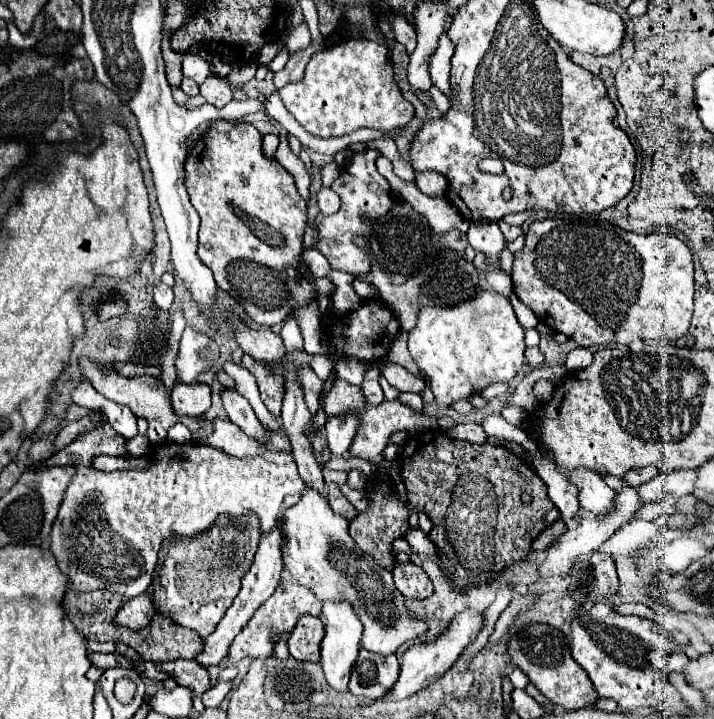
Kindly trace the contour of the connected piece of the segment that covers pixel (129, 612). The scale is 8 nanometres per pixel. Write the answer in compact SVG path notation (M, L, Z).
M142 593L134 599L128 599L122 609L116 615L116 623L130 627L130 629L144 629L150 619L154 617L154 609L152 609L152 595L150 593Z

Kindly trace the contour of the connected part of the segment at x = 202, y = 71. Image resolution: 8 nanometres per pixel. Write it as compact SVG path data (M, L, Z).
M184 51L184 61L182 61L182 73L184 77L192 77L196 83L202 83L208 75L210 75L210 69L208 69L208 63L206 59L190 53L190 51Z

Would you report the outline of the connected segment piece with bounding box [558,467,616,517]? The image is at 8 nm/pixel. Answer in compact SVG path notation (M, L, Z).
M558 467L558 471L562 471L564 475L568 475L568 479L580 489L580 505L598 515L598 517L604 517L608 515L610 509L614 509L616 505L616 491L610 489L604 479L592 471L564 471Z

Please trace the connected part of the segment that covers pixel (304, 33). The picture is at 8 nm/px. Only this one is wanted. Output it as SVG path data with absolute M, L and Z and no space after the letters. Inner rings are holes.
M302 23L302 25L294 27L294 29L286 35L284 43L286 43L286 47L288 47L290 53L300 51L300 49L306 49L308 43L310 43L310 31L308 31L308 25Z

